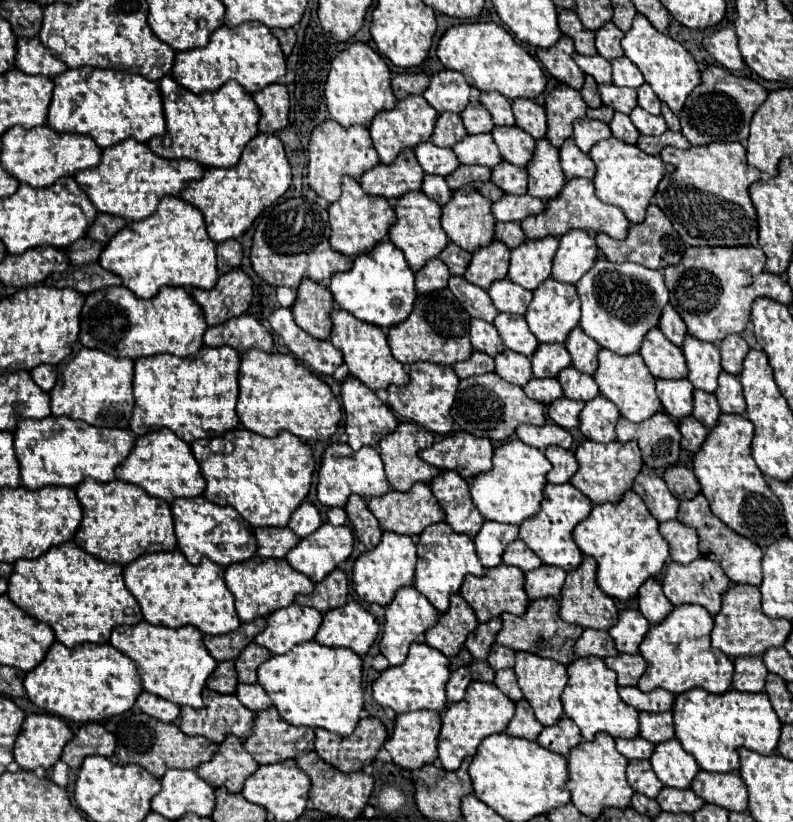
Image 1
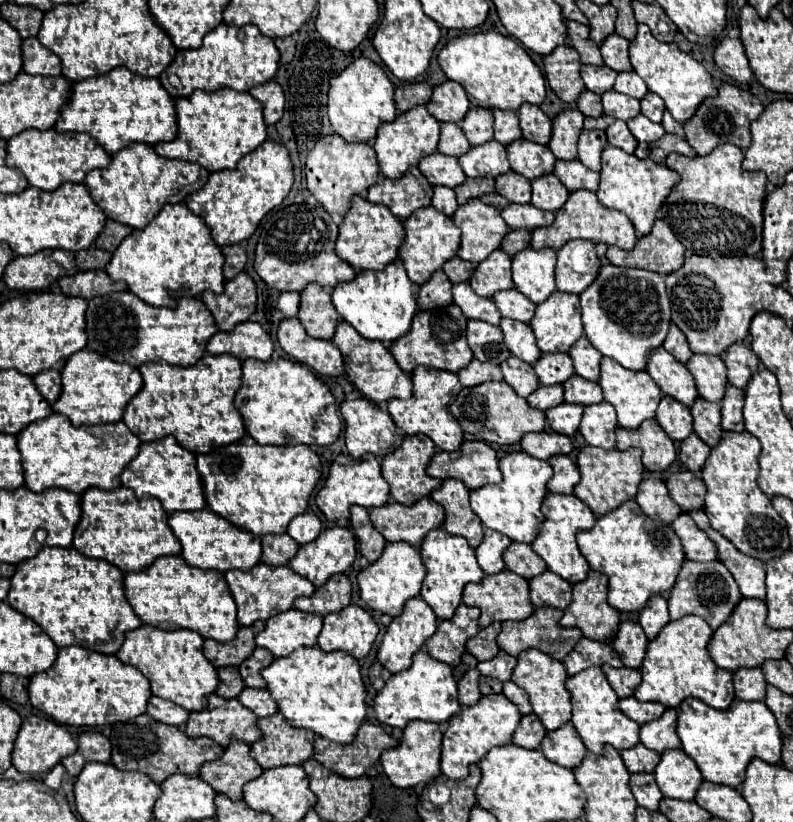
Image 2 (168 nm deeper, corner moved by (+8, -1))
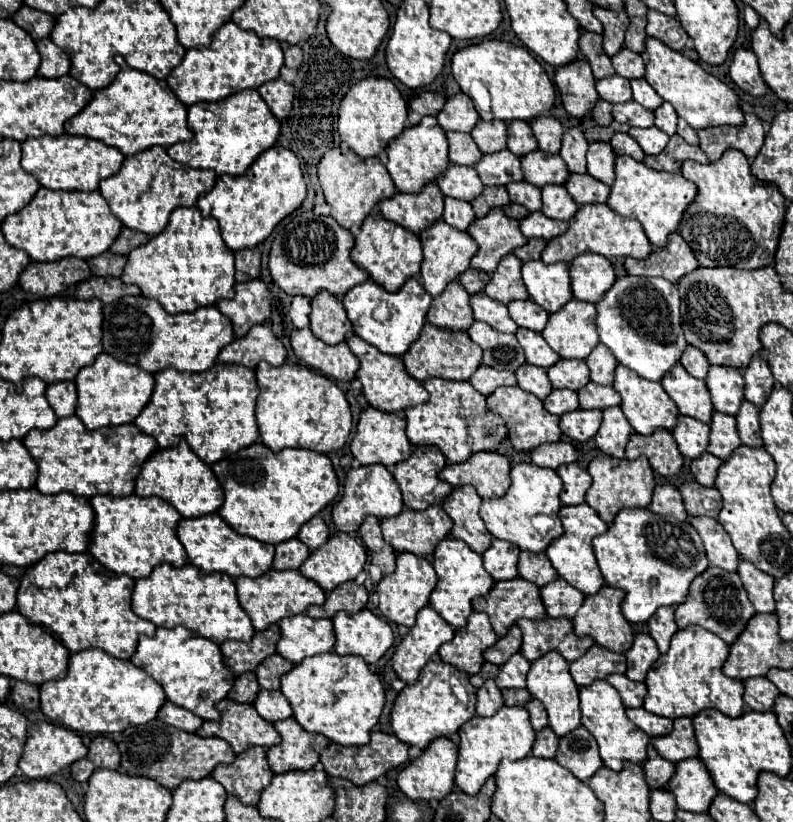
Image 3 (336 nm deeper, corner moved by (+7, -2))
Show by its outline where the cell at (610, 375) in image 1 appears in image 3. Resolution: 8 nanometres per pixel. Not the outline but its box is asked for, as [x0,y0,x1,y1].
[613,365,679,435]

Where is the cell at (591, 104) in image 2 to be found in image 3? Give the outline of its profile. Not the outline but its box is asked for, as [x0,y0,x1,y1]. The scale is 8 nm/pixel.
[591,101,613,127]

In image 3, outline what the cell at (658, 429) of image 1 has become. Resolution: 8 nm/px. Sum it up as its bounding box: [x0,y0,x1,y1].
[625,429,683,477]

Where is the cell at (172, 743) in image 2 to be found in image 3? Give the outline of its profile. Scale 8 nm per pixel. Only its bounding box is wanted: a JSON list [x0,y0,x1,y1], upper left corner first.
[119,719,235,791]

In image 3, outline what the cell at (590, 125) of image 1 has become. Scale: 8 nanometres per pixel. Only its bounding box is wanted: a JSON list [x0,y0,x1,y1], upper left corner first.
[587,143,615,185]

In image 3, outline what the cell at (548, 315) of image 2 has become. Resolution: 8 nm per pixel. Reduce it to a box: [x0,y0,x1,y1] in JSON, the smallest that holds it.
[541,299,599,359]

